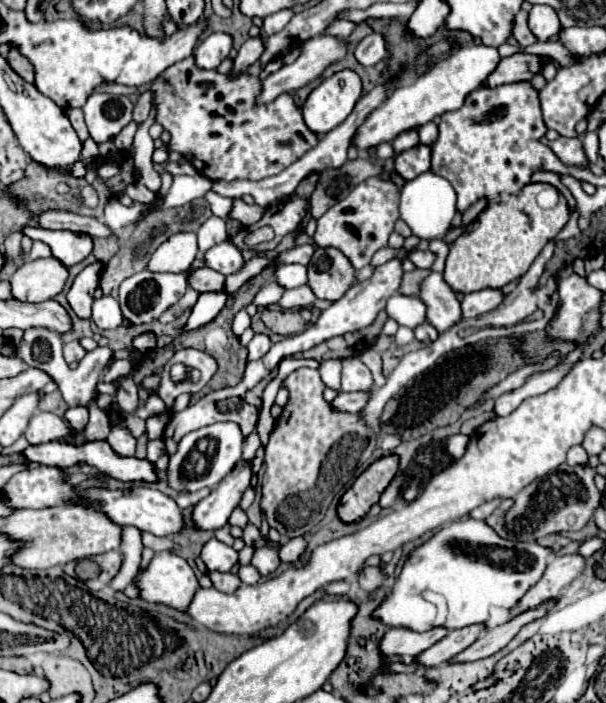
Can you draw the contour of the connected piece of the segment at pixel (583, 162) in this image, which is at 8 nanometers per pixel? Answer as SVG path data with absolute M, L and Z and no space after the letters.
M560 136L558 140L554 142L548 141L545 137L541 138L541 142L547 144L554 150L554 154L568 166L588 166L588 160L584 156L584 150L582 150L582 140L580 138L566 138L566 136Z

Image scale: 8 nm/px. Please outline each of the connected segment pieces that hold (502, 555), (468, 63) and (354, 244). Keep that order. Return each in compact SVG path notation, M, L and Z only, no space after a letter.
M456 520L412 550L392 590L372 612L372 618L380 620L388 628L410 628L414 632L426 632L436 627L450 631L472 624L484 624L494 608L512 608L524 596L524 592L540 580L550 558L552 550L540 546L538 542L504 540L490 526L486 526L484 520Z
M464 46L450 56L440 58L426 74L418 76L412 84L398 86L370 116L358 126L358 130L352 136L352 146L358 150L370 150L374 146L380 146L382 142L392 142L398 134L420 128L422 124L434 120L436 116L442 116L444 112L458 110L464 102L464 98L482 86L482 82L488 78L488 74L498 66L500 56L496 48L490 46Z
M368 178L358 184L344 200L334 204L320 220L314 234L314 244L322 248L338 248L354 266L354 270L370 264L376 250L388 244L388 236L394 230L394 222L398 220L398 202L400 188L384 178Z

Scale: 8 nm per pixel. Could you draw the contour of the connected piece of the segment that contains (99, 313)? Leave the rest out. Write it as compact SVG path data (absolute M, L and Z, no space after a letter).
M102 296L98 300L94 300L92 306L92 320L100 330L106 328L118 328L122 324L122 312L120 312L120 304L116 298L112 296Z

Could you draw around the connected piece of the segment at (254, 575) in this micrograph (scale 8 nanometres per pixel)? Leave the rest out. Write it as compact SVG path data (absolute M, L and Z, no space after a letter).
M246 564L246 566L240 566L238 570L238 576L244 584L256 584L260 580L260 572L252 566L252 564Z

